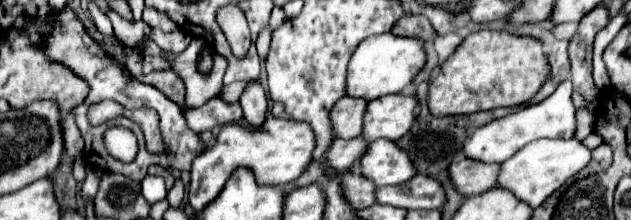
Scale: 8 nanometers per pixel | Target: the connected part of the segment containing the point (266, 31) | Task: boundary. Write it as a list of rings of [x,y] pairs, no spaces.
[[[264,26],[256,41],[256,48],[260,58],[266,56],[266,52],[268,52],[268,44],[270,44],[270,26]]]

